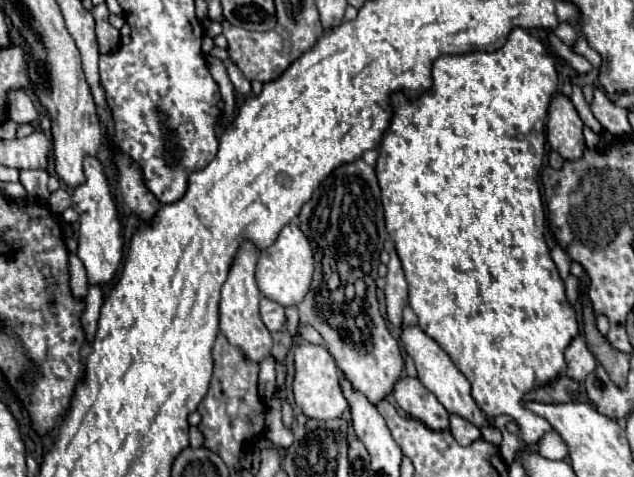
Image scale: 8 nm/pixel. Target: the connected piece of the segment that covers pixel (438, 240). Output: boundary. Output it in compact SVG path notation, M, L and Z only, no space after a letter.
M514 28L506 40L506 44L496 50L496 52L472 52L472 54L462 54L462 56L440 56L434 62L432 70L432 90L424 92L418 100L410 102L404 94L394 94L392 96L392 108L394 108L394 118L388 130L384 132L382 146L380 146L380 156L376 162L376 176L382 188L382 206L384 206L384 216L386 216L386 228L390 238L396 244L398 256L402 260L402 268L406 272L408 280L408 294L410 294L410 306L418 316L418 326L434 338L444 352L452 358L456 368L468 378L472 384L472 396L478 404L478 408L490 416L496 418L500 414L512 416L514 422L518 424L518 436L522 450L538 450L538 444L546 432L552 430L552 426L526 410L522 406L524 394L538 386L546 386L554 382L566 368L564 360L564 350L572 342L572 338L578 334L578 320L576 320L576 310L570 306L566 298L566 288L564 282L558 274L558 268L554 260L550 258L550 250L544 240L544 226L546 226L546 216L544 216L544 206L538 190L538 170L542 166L544 158L544 142L546 142L546 116L548 116L548 106L552 96L556 94L556 66L554 58L548 54L548 50L542 46L540 40L532 38L524 28Z

